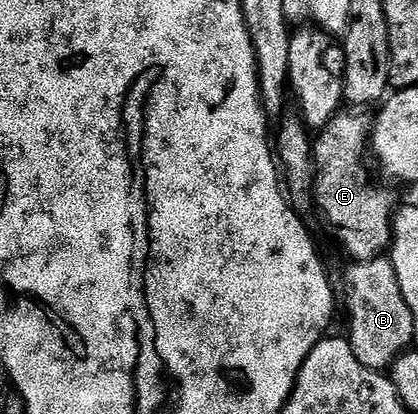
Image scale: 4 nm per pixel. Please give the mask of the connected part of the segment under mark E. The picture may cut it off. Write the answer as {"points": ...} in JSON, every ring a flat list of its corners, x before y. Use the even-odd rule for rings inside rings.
{"points":[[339,111,331,121,324,126,320,132,317,134,316,140,312,145,312,152,314,154,314,204,316,206,317,212,322,212,322,217,327,221,328,224,334,228,334,233,338,236,338,241,343,245,344,248,347,249,348,252,354,256,353,260,355,262,360,261,371,261,372,259,376,259,377,257,383,256,390,248,390,238,394,232,394,215,396,212,396,204,394,205,394,193,390,189,385,189,382,185,373,185,370,182,370,177,366,174,366,165,362,162,362,156,367,156,368,153,368,138,372,133,372,121,368,116,365,117,365,112,362,111,350,111,354,113,346,113,346,111]]}

